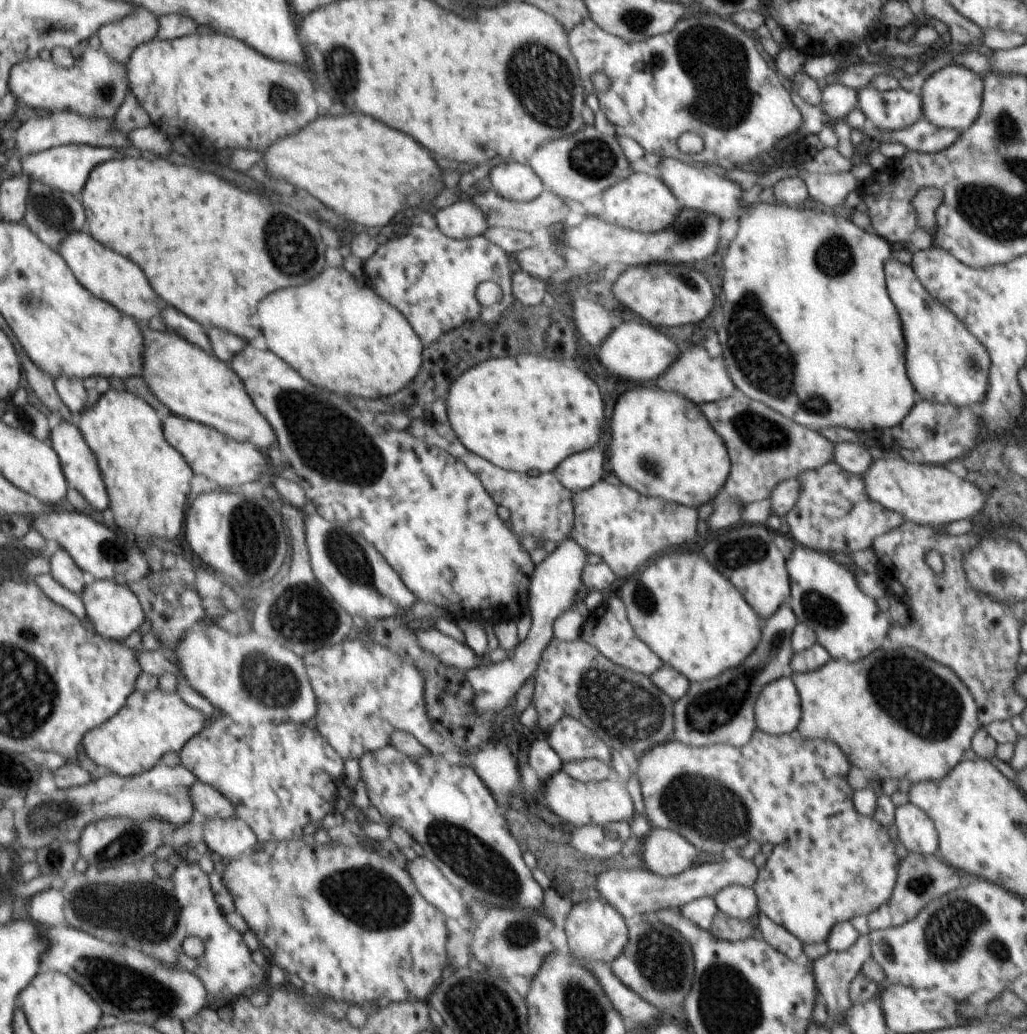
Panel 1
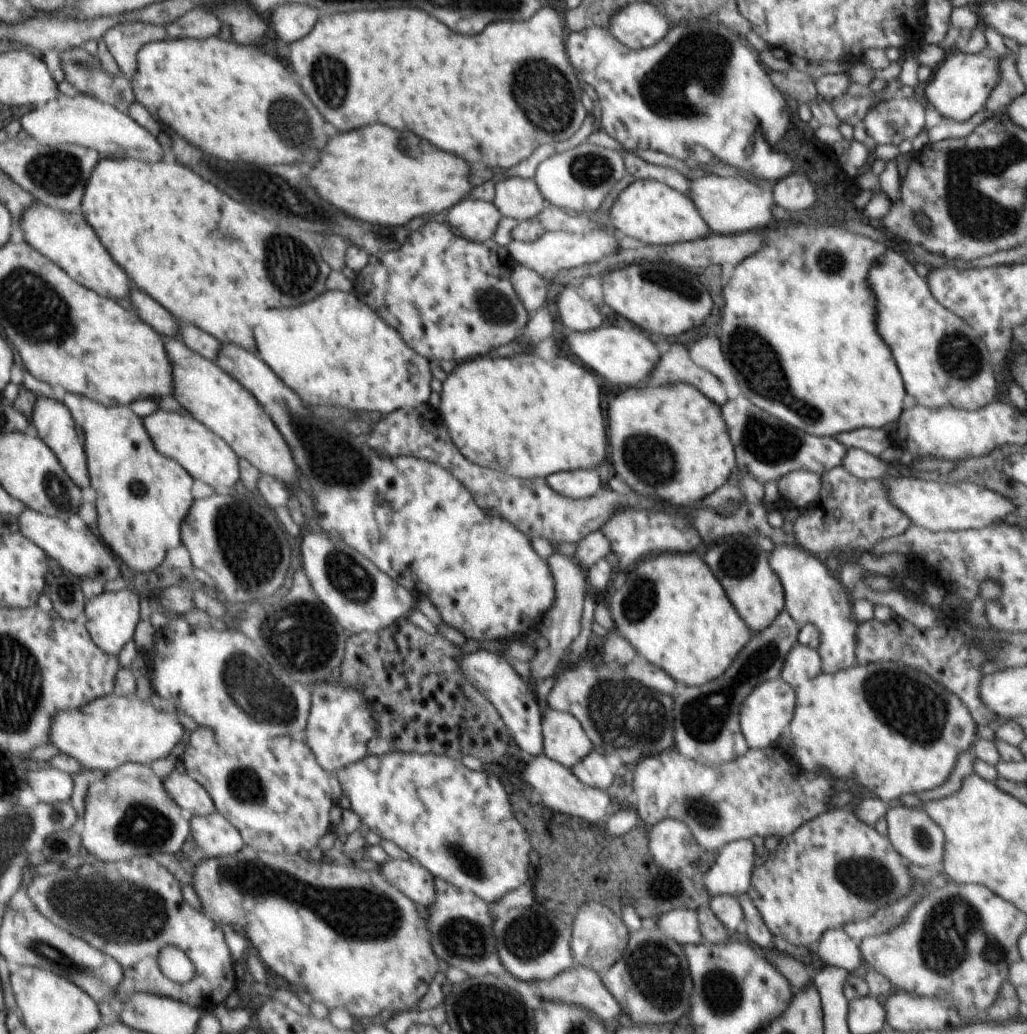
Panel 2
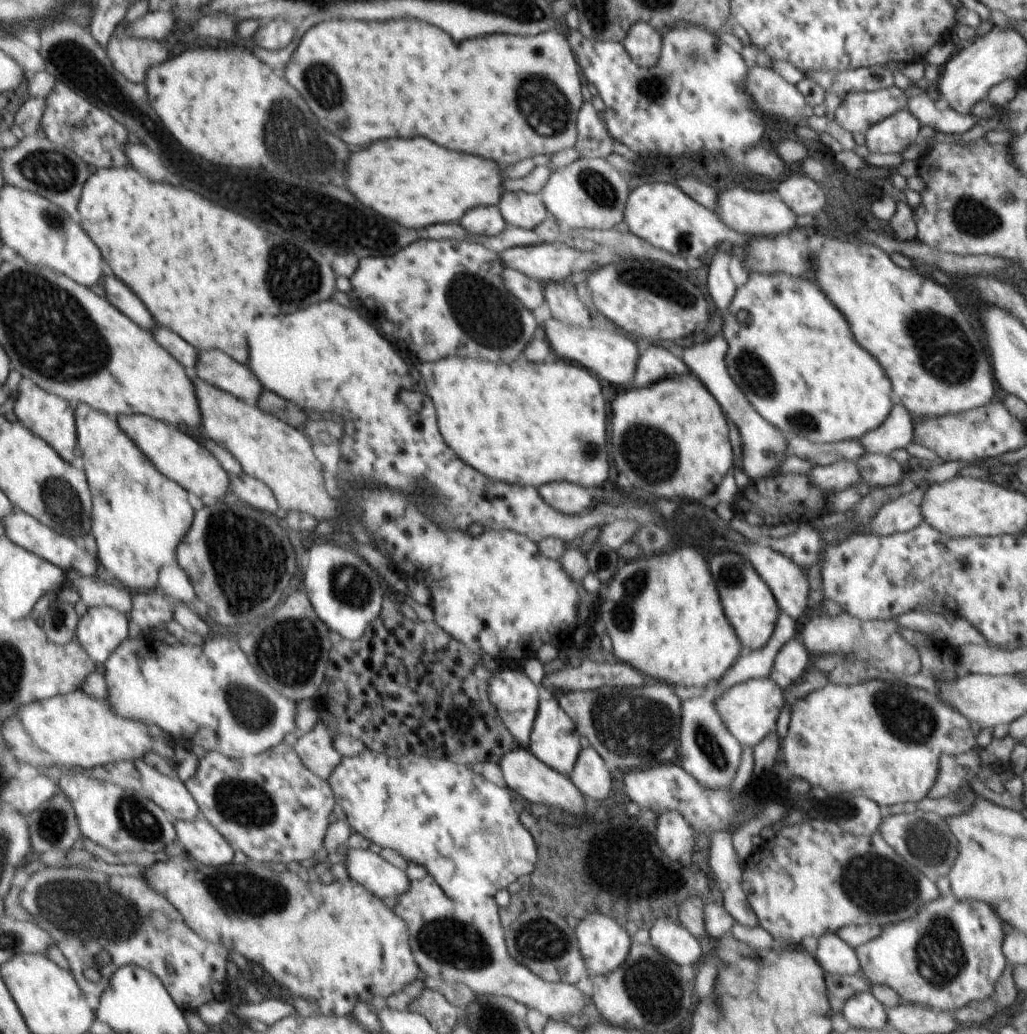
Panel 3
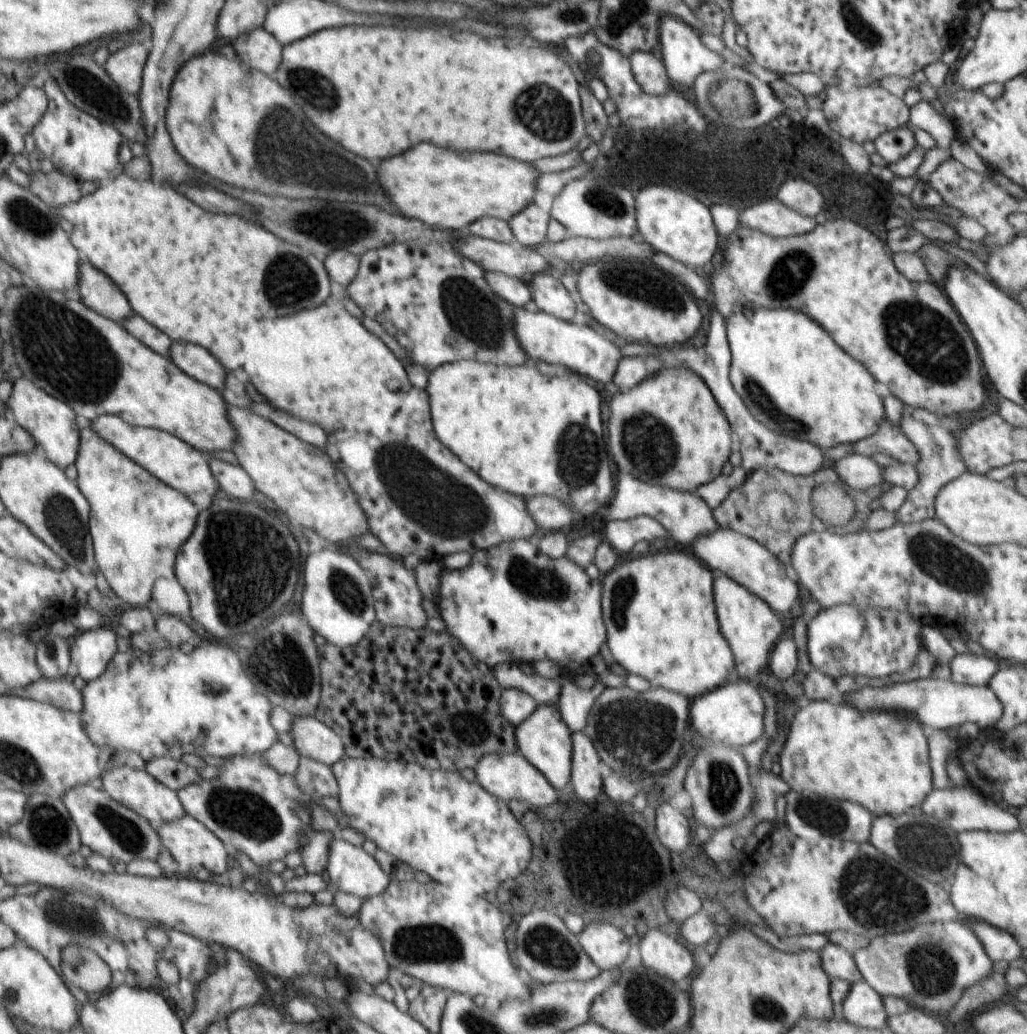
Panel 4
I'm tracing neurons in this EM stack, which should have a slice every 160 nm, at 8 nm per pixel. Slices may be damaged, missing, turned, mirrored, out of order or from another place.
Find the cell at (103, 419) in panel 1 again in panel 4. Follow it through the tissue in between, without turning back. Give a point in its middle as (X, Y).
(138, 524)

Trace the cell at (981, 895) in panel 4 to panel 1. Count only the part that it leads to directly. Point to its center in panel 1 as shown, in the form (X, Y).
(985, 826)

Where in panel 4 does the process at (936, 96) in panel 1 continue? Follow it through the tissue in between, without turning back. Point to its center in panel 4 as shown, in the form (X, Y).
(1006, 43)

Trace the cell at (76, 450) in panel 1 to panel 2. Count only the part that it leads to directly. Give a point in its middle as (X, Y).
(52, 421)

